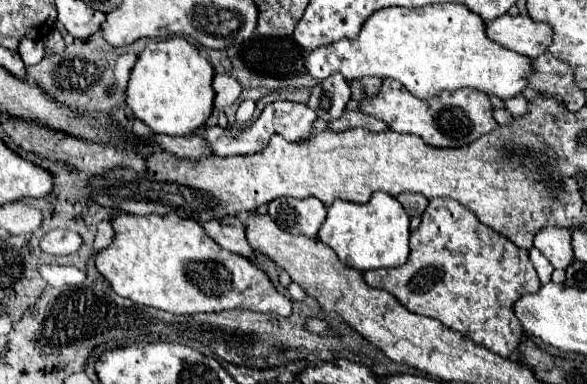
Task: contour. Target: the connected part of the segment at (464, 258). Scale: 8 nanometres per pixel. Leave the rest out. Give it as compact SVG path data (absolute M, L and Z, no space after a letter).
M448 198L430 200L426 206L422 214L422 226L410 234L410 256L406 264L390 270L368 270L364 272L364 280L374 288L382 288L394 294L398 302L402 302L402 306L406 306L410 312L436 318L444 328L460 332L462 336L472 338L476 344L486 346L494 354L506 358L520 346L524 338L522 324L514 314L516 300L542 288L526 250L518 248L488 226L482 226L470 210Z

